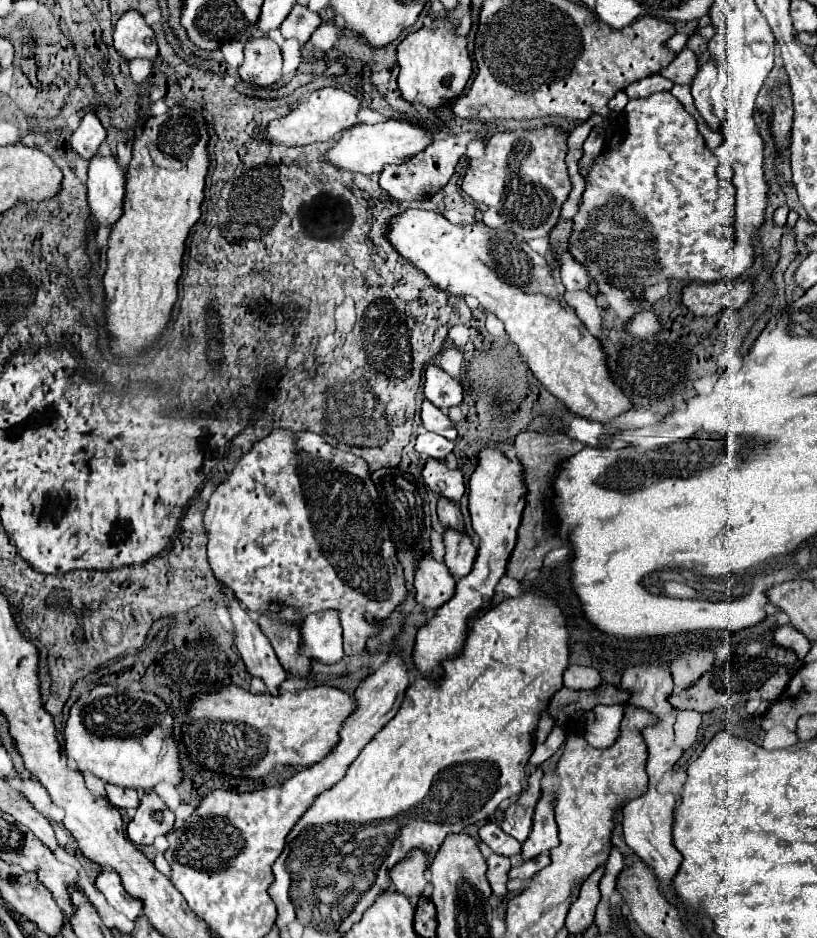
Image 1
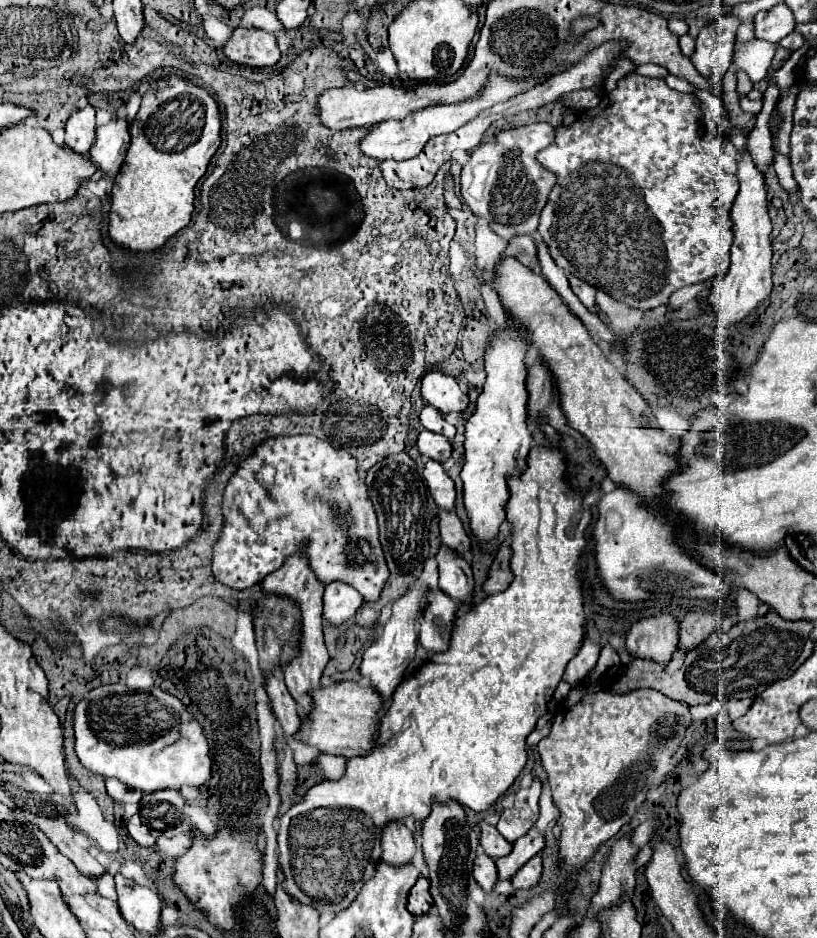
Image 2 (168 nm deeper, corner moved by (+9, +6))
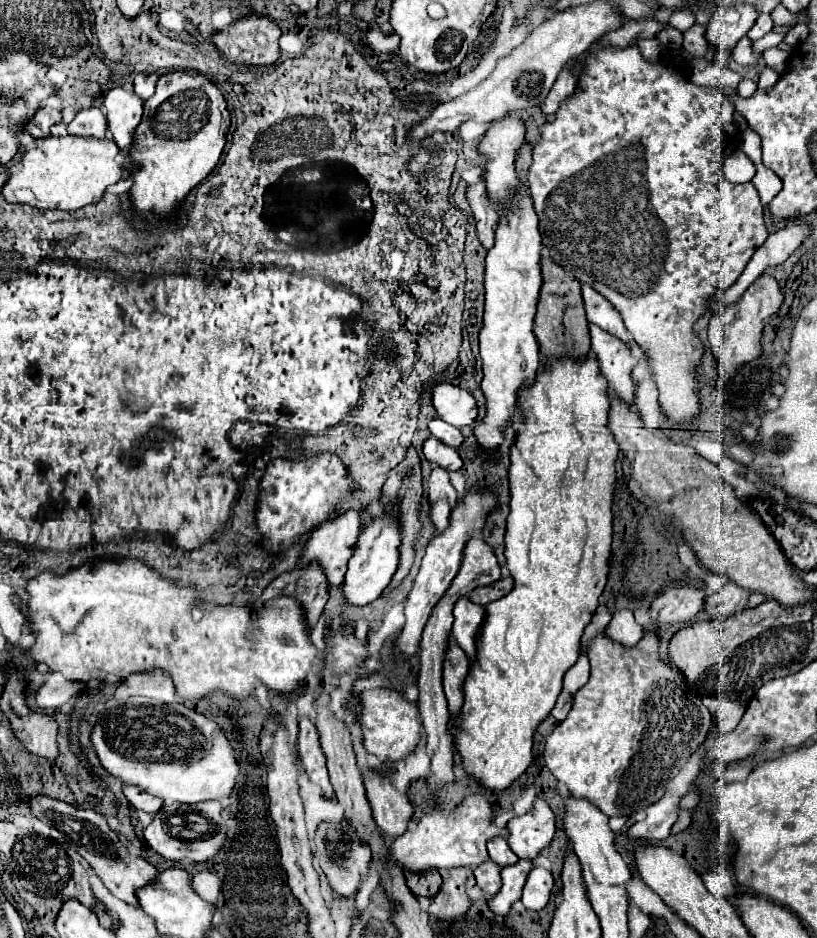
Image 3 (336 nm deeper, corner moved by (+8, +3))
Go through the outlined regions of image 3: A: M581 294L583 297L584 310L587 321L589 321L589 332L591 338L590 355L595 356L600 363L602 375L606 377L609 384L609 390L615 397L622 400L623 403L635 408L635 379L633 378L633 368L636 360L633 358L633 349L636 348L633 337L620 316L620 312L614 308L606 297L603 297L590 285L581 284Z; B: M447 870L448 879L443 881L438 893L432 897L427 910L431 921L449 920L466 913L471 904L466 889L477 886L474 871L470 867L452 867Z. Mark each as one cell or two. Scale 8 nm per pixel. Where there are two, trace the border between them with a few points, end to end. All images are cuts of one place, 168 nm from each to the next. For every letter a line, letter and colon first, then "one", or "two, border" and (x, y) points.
A: two, border (589, 324), (597, 325), (620, 339), (632, 350)
B: one

